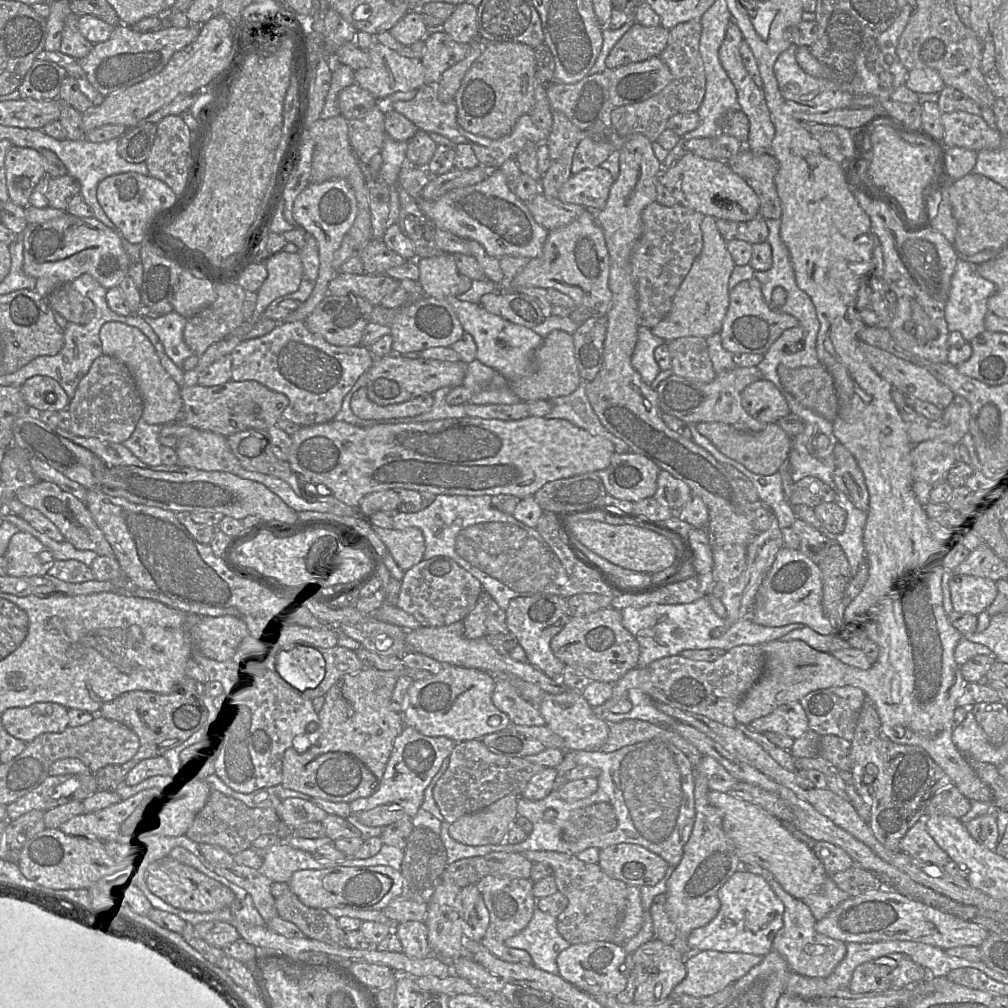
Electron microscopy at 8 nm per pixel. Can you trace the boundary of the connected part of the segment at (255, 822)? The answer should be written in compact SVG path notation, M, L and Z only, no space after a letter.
M218 791L211 792L205 807L186 833L186 836L195 842L218 845L232 855L251 848L253 841L262 835L275 835L287 841L292 836L292 829L282 821L275 809L250 808Z

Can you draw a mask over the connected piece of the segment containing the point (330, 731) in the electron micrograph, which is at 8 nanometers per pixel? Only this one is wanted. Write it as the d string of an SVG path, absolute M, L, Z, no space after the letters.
M404 667L402 670L391 671L363 669L358 673L342 677L324 696L324 705L318 713L319 737L315 743L304 753L298 753L293 748L285 751L281 785L284 788L334 803L351 803L356 799L373 795L380 787L394 741L405 728L402 715L391 708L391 697L395 685L402 676L409 676L413 681L419 681L428 679L432 675L426 670Z

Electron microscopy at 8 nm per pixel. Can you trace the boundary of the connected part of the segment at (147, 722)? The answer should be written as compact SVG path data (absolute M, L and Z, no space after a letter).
M185 677L166 694L142 690L122 693L103 704L97 715L128 726L139 738L139 749L132 759L123 764L104 766L94 773L98 790L116 792L124 784L128 772L140 761L162 756L167 750L178 746L200 729L207 718L207 709L202 699L201 684L190 677Z

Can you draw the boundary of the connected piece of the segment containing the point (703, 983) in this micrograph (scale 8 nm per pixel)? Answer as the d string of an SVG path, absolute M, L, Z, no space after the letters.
M719 951L691 952L685 959L686 976L670 993L670 998L688 995L693 997L710 996L731 986L738 979L758 965L764 956L745 953L728 953Z

